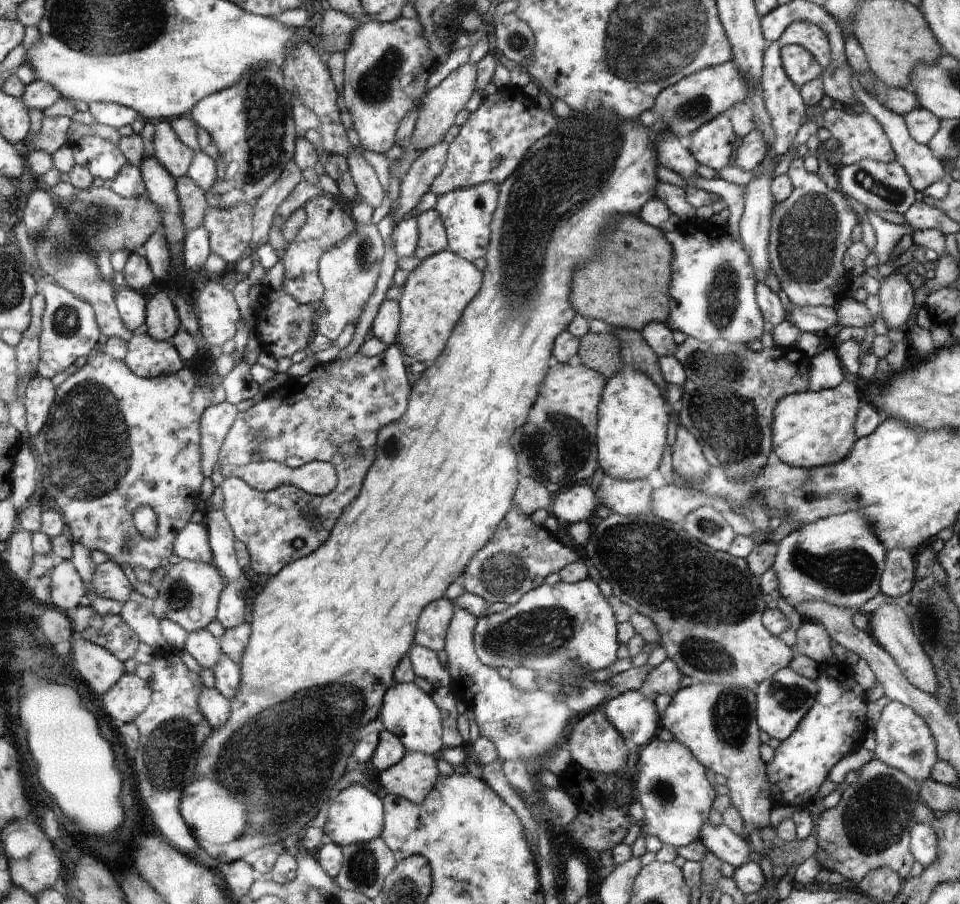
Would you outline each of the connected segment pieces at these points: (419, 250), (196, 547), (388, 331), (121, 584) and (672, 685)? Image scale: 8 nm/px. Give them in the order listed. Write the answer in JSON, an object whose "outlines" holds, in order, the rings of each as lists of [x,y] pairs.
{"outlines":[[[[435,208],[417,216],[419,239],[413,256],[418,260],[424,261],[425,258],[432,257],[449,246],[449,238],[446,238],[447,230],[444,230],[445,224],[442,224],[442,221]]],[[[191,522],[175,542],[175,554],[191,561],[214,563],[215,552],[206,522]]],[[[384,300],[380,305],[378,314],[373,320],[370,336],[385,342],[387,345],[396,343],[400,336],[401,307],[398,302]]],[[[112,559],[97,566],[95,584],[92,583],[91,588],[95,588],[95,594],[98,596],[119,600],[123,603],[130,601],[130,596],[135,590],[124,568]]],[[[668,657],[657,667],[650,668],[643,680],[642,690],[657,696],[668,694],[674,696],[680,689],[683,674],[677,664]]]]}

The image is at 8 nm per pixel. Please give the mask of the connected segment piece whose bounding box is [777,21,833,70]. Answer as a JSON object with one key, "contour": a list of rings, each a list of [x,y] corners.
{"contour":[[[794,21],[777,40],[781,48],[786,45],[800,45],[810,51],[824,69],[828,68],[832,60],[832,44],[829,42],[828,32],[817,24],[808,21]]]}

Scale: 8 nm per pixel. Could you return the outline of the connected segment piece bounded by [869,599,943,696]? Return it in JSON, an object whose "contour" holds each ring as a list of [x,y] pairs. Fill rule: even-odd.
{"contour":[[[884,599],[882,604],[873,613],[869,614],[869,625],[876,642],[889,652],[901,673],[912,686],[934,696],[943,696],[939,692],[931,658],[925,653],[924,647],[920,646],[903,608],[890,602],[889,599]]]}

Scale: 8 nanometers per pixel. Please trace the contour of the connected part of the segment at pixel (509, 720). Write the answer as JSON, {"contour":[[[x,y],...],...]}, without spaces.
{"contour":[[[456,608],[445,638],[448,667],[453,675],[452,691],[469,703],[479,726],[480,735],[491,740],[499,758],[522,759],[528,762],[536,754],[556,748],[562,740],[568,720],[572,716],[569,706],[556,700],[552,693],[538,690],[533,693],[519,691],[509,680],[502,678],[496,669],[485,665],[476,654],[473,632],[477,618],[464,609]]]}

